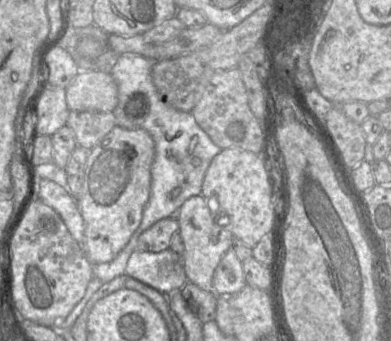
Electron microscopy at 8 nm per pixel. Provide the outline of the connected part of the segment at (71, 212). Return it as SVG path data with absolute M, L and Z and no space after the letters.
M41 179L38 198L40 198L46 205L53 208L60 215L72 237L83 246L84 220L78 208L76 200L70 194L69 187L68 189L66 189L63 186L55 183L54 181Z

